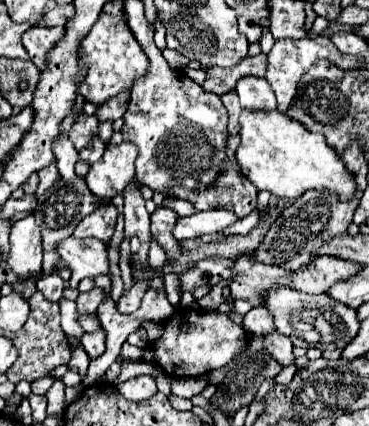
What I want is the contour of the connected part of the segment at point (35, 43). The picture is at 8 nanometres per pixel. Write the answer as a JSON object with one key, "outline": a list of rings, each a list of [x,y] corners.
{"outline":[[[34,26],[26,30],[26,34],[22,36],[26,52],[30,54],[30,60],[38,66],[38,70],[46,66],[46,54],[50,52],[50,46],[58,42],[58,38],[62,38],[62,26],[56,26],[56,28]]]}

